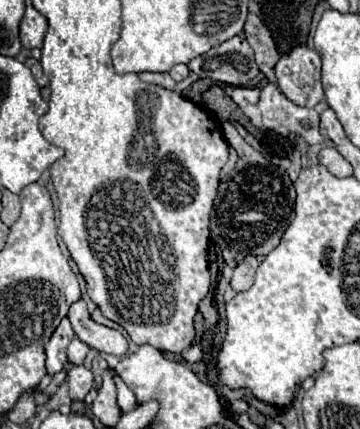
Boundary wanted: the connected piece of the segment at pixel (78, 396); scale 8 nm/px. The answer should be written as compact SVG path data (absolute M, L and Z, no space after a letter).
M74 366L68 370L68 386L70 386L70 398L72 400L84 400L84 396L90 392L94 384L94 376L84 366Z

